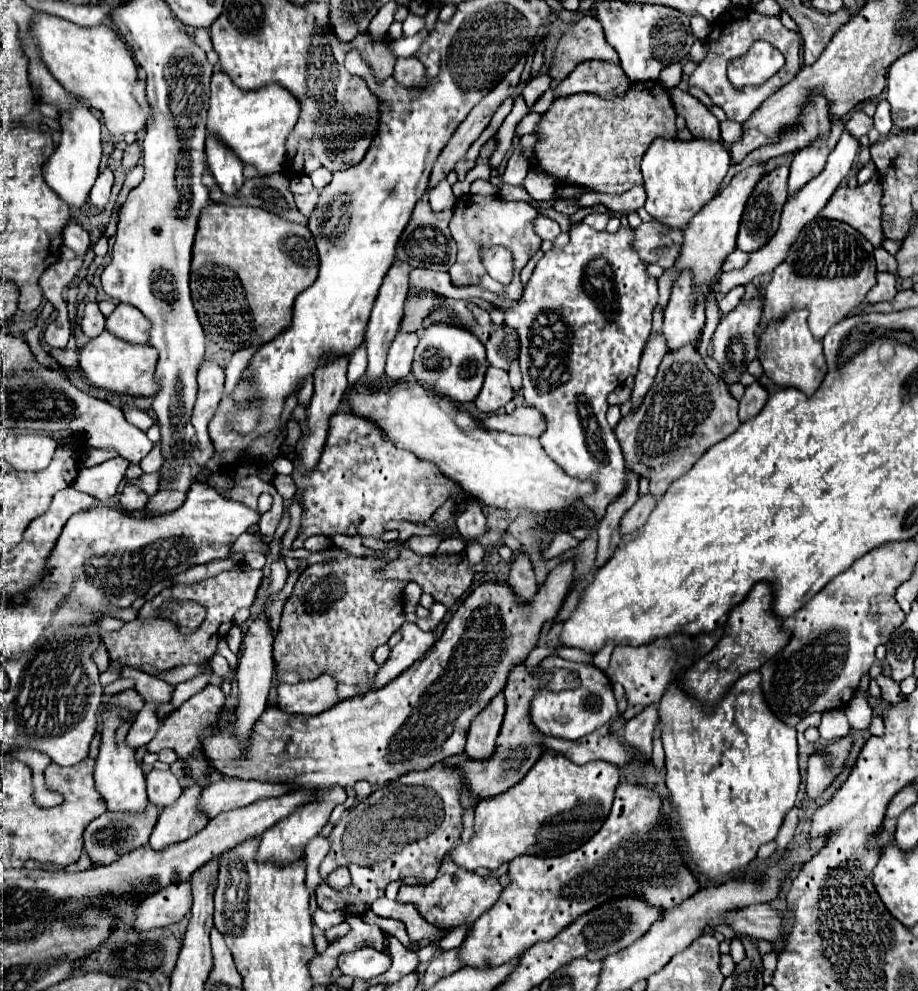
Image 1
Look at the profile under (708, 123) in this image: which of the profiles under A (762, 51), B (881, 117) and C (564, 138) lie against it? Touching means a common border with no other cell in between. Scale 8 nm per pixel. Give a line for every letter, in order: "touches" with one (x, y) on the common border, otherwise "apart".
A: apart
B: apart
C: touches (672, 102)

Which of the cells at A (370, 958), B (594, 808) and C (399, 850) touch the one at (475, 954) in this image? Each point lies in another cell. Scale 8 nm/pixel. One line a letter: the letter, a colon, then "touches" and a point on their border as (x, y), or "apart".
A: apart
B: touches (582, 844)
C: apart

